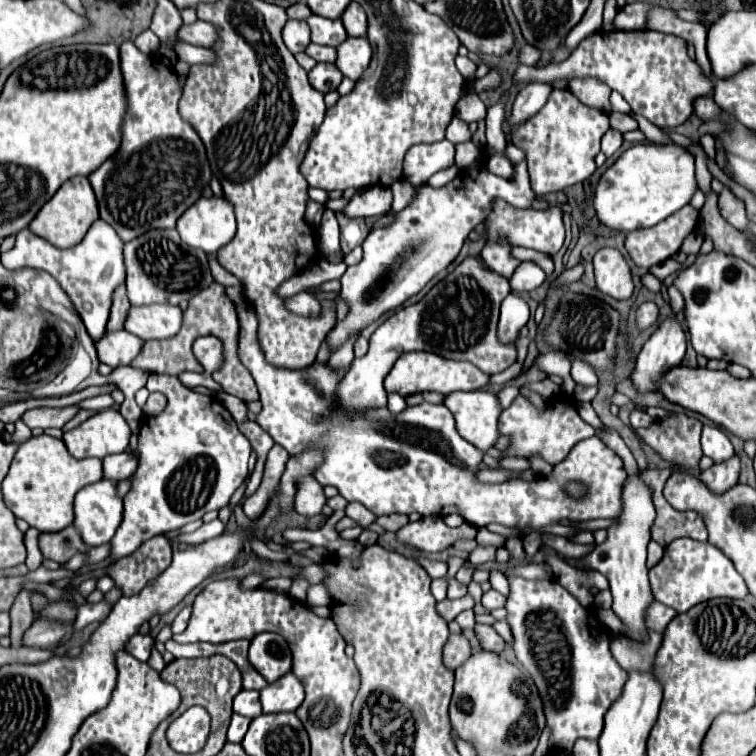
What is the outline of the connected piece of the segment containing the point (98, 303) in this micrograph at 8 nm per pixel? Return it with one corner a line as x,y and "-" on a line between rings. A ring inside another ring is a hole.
95,220
85,238
67,250
55,248
51,242
43,240
41,236
35,236
29,228
23,228
17,234
17,242
9,252
1,254
1,264
7,270
19,270
25,266
33,266
39,270
49,272
59,286
67,292
71,298
77,314
81,316
89,336
97,342
105,334
105,326
111,312
111,298
119,284
125,282
125,264
123,264
123,242
117,236
117,232
105,222

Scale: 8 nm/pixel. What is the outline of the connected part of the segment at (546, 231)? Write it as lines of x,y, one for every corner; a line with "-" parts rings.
501,200
495,202
495,208
491,212
491,216
487,218
487,230
489,230
489,240
497,240
497,238
507,238
513,246
525,246
525,248
535,248
539,252
545,252
549,256
557,254
559,248
563,246
565,240
565,228
563,228
563,220
561,220
561,208
549,206
545,210
535,210
535,208
525,208
525,210
517,210
509,204
503,204

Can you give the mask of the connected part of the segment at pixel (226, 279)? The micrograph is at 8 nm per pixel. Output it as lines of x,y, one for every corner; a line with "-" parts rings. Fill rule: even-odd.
215,256
209,258
209,266
211,266
211,272
213,272
215,282
219,282
219,284
223,284
223,286
237,286
237,284
241,286
241,282
239,282
231,272
227,272
227,270
217,262

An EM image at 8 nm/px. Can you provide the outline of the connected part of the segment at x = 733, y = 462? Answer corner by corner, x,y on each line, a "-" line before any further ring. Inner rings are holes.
731,456
729,460
721,464
713,464
709,470
703,470
701,480
713,490
713,492
725,492
727,488
735,486
739,480
739,470
741,470
741,460
739,456

